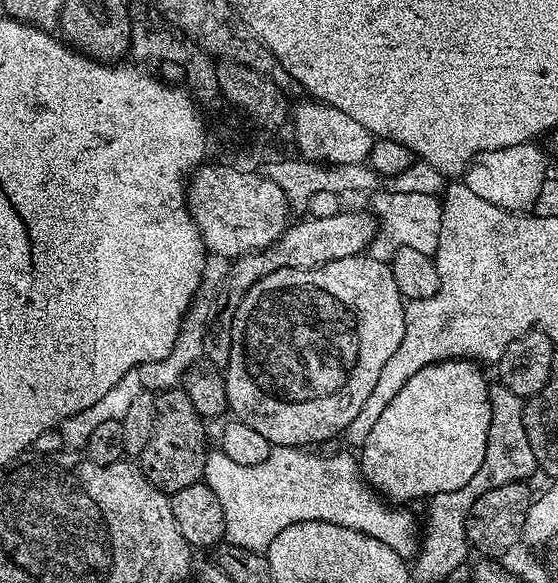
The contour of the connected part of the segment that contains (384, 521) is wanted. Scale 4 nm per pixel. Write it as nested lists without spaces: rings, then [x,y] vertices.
[[[274,446],[262,463],[237,464],[226,456],[220,448],[210,449],[205,455],[205,485],[219,496],[225,513],[225,538],[228,545],[254,551],[268,551],[269,545],[291,524],[300,522],[330,522],[343,528],[358,530],[383,540],[393,550],[404,551],[409,542],[408,509],[400,505],[390,505],[371,489],[361,476],[361,468],[356,457],[349,454],[312,454],[314,451],[299,446]]]

